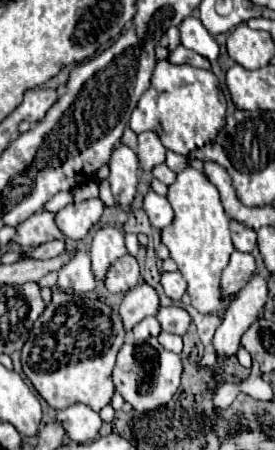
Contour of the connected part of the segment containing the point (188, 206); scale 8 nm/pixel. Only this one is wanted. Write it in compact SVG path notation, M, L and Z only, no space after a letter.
M188 167L184 171L178 173L176 181L168 187L168 201L174 207L174 223L166 229L162 229L162 243L170 249L170 257L176 261L178 271L182 273L182 277L188 283L186 293L192 299L192 307L198 309L204 315L218 315L222 317L226 313L226 307L230 307L230 299L234 297L222 297L222 289L220 289L220 275L224 271L224 267L228 265L230 253L234 251L232 239L230 239L230 217L226 215L222 203L220 203L220 195L218 189L196 169Z

